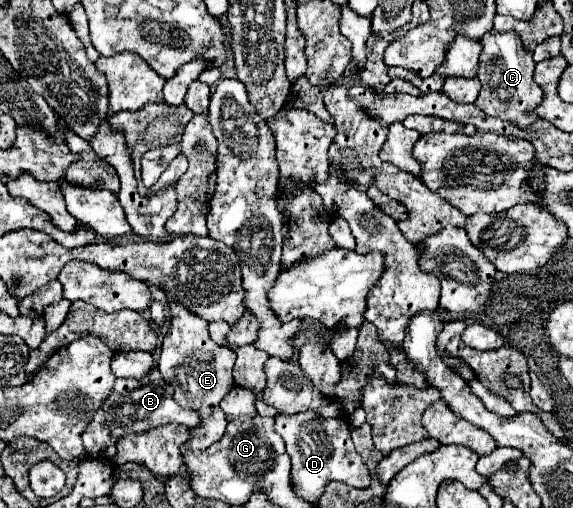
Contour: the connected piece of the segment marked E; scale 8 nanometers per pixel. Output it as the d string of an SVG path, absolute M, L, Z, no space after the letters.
M167 292L167 302L171 308L171 328L161 346L159 370L161 376L175 388L175 400L179 404L199 404L199 414L203 418L203 424L191 430L193 438L185 446L205 450L225 434L227 420L225 414L221 412L219 402L231 392L235 384L231 372L237 354L229 348L221 348L219 344L215 344L209 338L207 322L189 312L185 306L177 304L177 300L169 300L169 292Z

